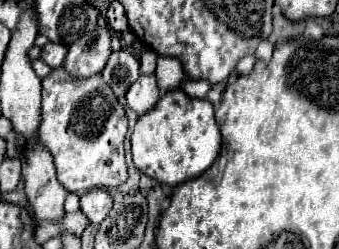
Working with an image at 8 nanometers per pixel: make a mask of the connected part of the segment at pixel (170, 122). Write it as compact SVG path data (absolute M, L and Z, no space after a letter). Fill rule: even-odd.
M181 89L165 93L147 115L141 115L131 135L135 167L143 175L169 187L191 181L207 171L215 161L219 147L221 133L213 117L213 105L207 99L189 97Z

